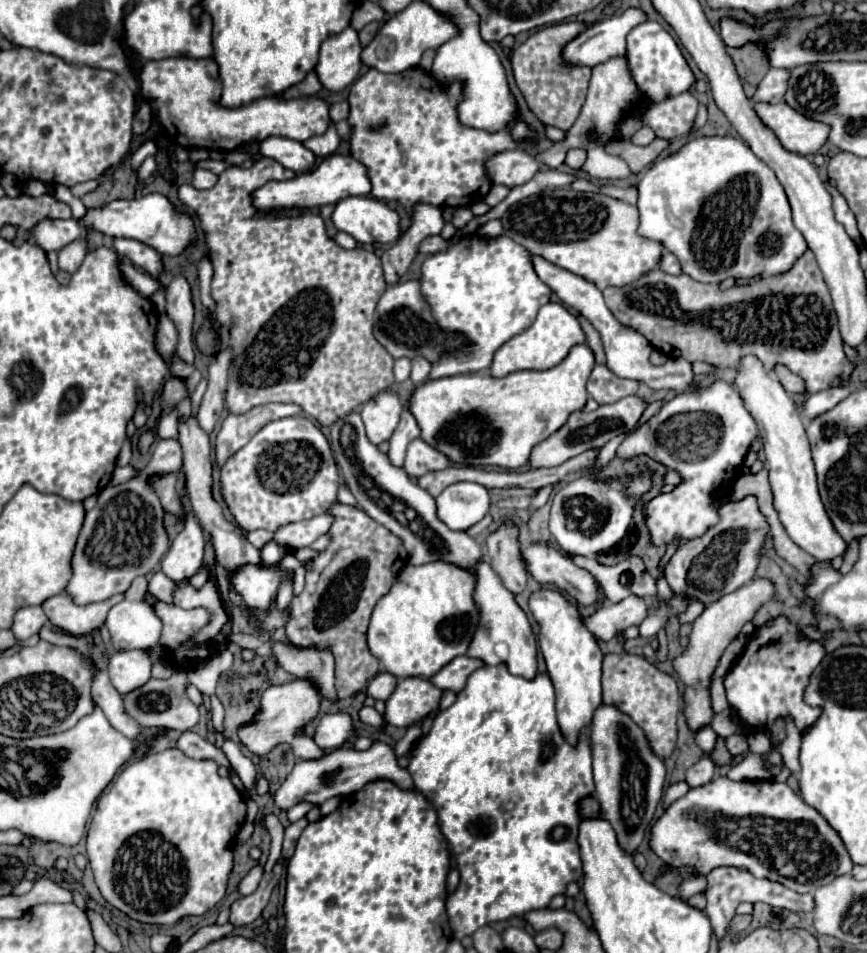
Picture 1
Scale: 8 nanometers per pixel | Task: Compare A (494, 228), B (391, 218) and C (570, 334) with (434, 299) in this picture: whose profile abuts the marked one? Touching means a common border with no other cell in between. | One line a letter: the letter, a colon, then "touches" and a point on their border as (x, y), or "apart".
A: touches (488, 237)
B: apart
C: touches (517, 334)

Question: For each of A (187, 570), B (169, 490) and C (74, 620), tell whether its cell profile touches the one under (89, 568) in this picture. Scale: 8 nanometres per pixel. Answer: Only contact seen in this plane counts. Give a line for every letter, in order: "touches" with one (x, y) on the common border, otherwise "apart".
A: touches (164, 553)
B: touches (155, 491)
C: touches (82, 604)

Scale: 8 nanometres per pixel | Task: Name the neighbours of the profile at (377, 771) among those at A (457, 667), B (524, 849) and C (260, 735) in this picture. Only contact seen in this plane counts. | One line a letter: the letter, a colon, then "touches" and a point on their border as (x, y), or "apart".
A: apart
B: touches (411, 778)
C: touches (311, 759)

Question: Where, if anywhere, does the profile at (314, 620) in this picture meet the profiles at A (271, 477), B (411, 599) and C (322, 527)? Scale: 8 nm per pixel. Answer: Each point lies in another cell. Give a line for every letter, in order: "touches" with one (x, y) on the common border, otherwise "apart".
A: touches (330, 505)
B: touches (370, 617)
C: touches (331, 522)

